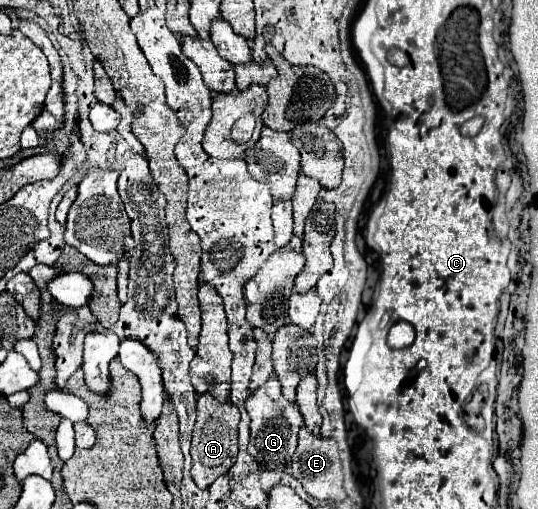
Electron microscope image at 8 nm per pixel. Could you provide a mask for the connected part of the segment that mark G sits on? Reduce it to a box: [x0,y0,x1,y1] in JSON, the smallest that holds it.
[245,375,303,471]

